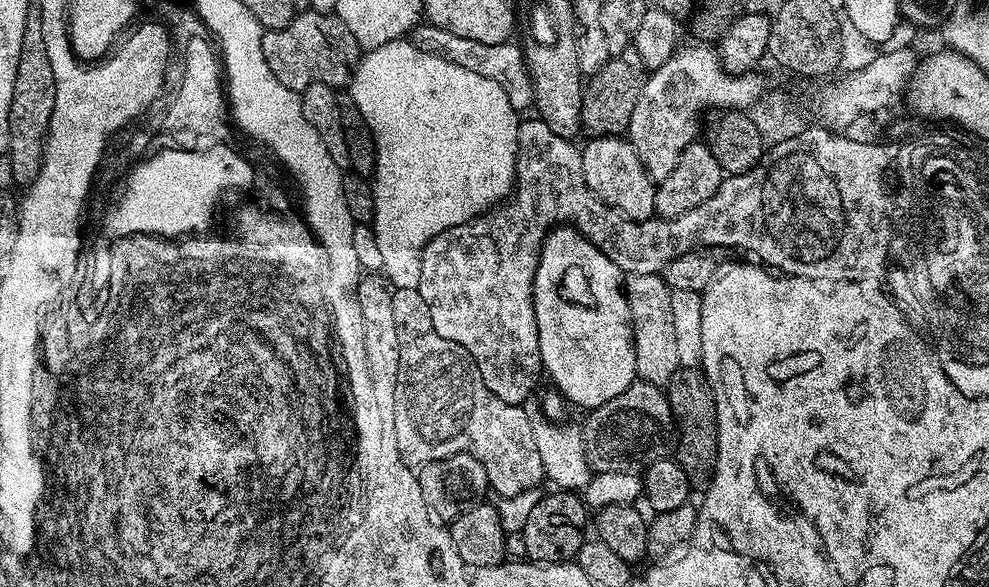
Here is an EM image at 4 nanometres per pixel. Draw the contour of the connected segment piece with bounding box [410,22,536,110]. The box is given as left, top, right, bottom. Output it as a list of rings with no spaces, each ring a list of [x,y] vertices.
[[[427,22],[417,24],[410,33],[410,39],[415,48],[426,54],[446,58],[446,62],[454,62],[454,66],[462,66],[462,70],[474,70],[474,74],[482,74],[482,78],[490,78],[490,82],[498,82],[498,86],[506,90],[510,98],[510,106],[518,110],[533,107],[536,95],[532,76],[528,73],[528,64],[524,60],[524,48],[516,45],[516,42],[506,44],[474,42],[471,38],[461,38],[459,34],[450,34],[450,30],[442,30]]]

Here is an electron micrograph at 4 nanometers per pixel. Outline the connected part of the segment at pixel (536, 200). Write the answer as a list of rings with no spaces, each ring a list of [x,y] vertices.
[[[524,118],[520,122],[516,182],[511,197],[483,216],[476,216],[438,234],[420,253],[419,292],[430,310],[434,330],[438,330],[442,338],[458,342],[458,346],[467,350],[478,366],[478,374],[482,374],[484,385],[502,398],[502,402],[523,405],[524,399],[535,390],[540,376],[542,380],[544,363],[538,346],[532,287],[544,239],[557,226],[577,228],[625,274],[663,273],[664,267],[674,258],[701,246],[721,250],[741,248],[761,265],[785,276],[800,276],[806,282],[840,282],[848,274],[869,273],[883,264],[884,248],[826,248],[826,220],[830,222],[828,226],[832,226],[832,222],[838,222],[840,214],[838,194],[822,168],[808,156],[792,156],[780,162],[770,178],[766,176],[766,166],[761,160],[746,174],[725,175],[718,190],[710,194],[702,206],[694,206],[694,210],[686,210],[686,214],[678,214],[669,220],[631,220],[602,202],[592,193],[590,186],[586,186],[581,149],[575,148],[577,145],[573,141],[558,138],[546,122],[531,119]]]

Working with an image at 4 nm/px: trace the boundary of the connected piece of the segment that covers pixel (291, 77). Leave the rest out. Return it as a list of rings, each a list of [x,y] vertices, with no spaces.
[[[304,10],[297,14],[285,28],[265,31],[262,38],[262,54],[266,66],[292,92],[303,94],[311,84],[325,84],[340,90],[352,78],[352,72],[360,63],[362,49],[352,32],[334,14]]]

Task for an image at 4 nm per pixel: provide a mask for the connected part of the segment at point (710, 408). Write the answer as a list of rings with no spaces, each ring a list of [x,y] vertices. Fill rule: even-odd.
[[[681,367],[668,381],[666,391],[678,433],[674,441],[674,458],[682,470],[686,470],[686,478],[693,490],[707,490],[718,462],[718,410],[714,388],[710,386],[703,367]]]

